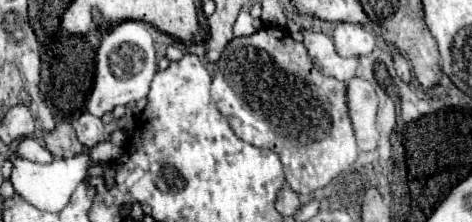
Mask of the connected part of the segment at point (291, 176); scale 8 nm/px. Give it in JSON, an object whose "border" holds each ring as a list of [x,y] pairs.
{"border":[[[262,27],[248,37],[234,37],[222,51],[216,65],[212,99],[220,113],[228,119],[230,127],[242,141],[262,149],[272,149],[280,155],[286,169],[286,181],[296,193],[310,195],[312,191],[322,189],[356,161],[358,149],[346,105],[346,85],[314,69],[304,43],[286,35],[286,29]]]}

